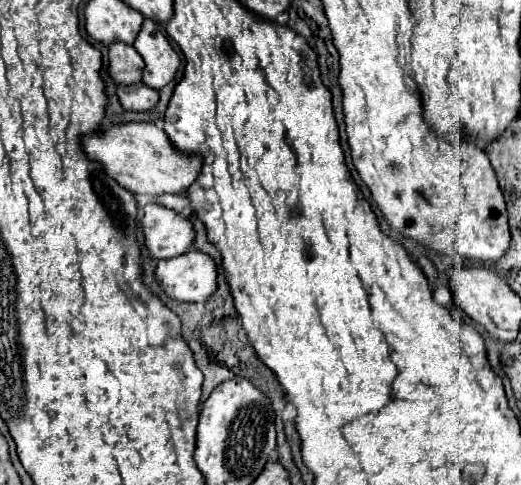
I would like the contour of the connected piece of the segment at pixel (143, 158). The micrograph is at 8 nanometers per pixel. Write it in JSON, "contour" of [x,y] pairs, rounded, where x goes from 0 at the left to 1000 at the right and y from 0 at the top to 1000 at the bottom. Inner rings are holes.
{"contour":[[[251,252],[202,264],[159,289],[159,305],[175,330],[198,338],[198,346],[217,363],[236,388],[255,400],[309,404],[309,400],[347,400],[355,396],[386,355],[390,322],[340,313],[324,280],[290,252]]]}

